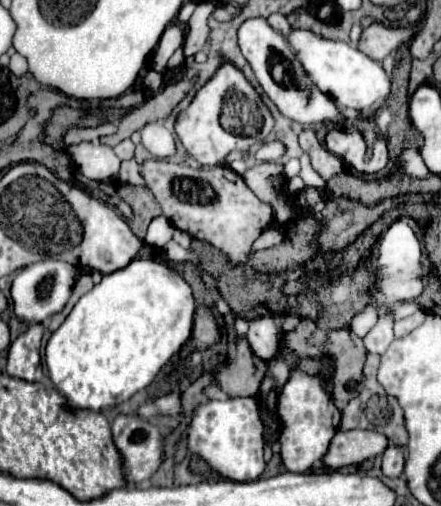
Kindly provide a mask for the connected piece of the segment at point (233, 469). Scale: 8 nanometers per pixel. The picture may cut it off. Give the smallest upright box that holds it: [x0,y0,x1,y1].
[188,398,264,482]

